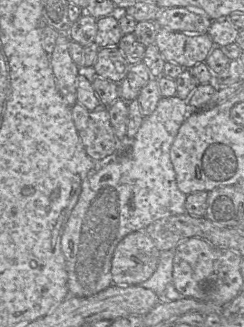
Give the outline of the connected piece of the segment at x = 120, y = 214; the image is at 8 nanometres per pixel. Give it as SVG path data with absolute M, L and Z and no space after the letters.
M178 96L162 97L159 103L157 104L157 107L153 111L153 113L149 115L148 117L144 118L134 138L128 139L126 136L126 138L120 139L121 150L119 154L115 154L110 159L107 159L104 162L98 162L99 165L97 169L94 172L92 172L88 176L88 178L85 180L84 187L81 191L79 199L68 218L68 221L66 223L66 226L64 228L64 231L61 237L61 250L66 261L66 268L67 268L67 273L68 273L69 296L90 297L107 289L109 286L113 284L112 275L111 275L111 267L112 267L111 262L113 258L113 253L118 243L126 235L132 232L136 232L136 231L145 231L145 228L148 225L164 217L187 213L186 208L185 208L187 195L181 192L177 186L176 173L175 173L175 170L174 170L174 167L170 158L170 150L181 125L187 118L187 116L193 111L197 111L197 110L191 108L187 100L183 100L179 98Z

